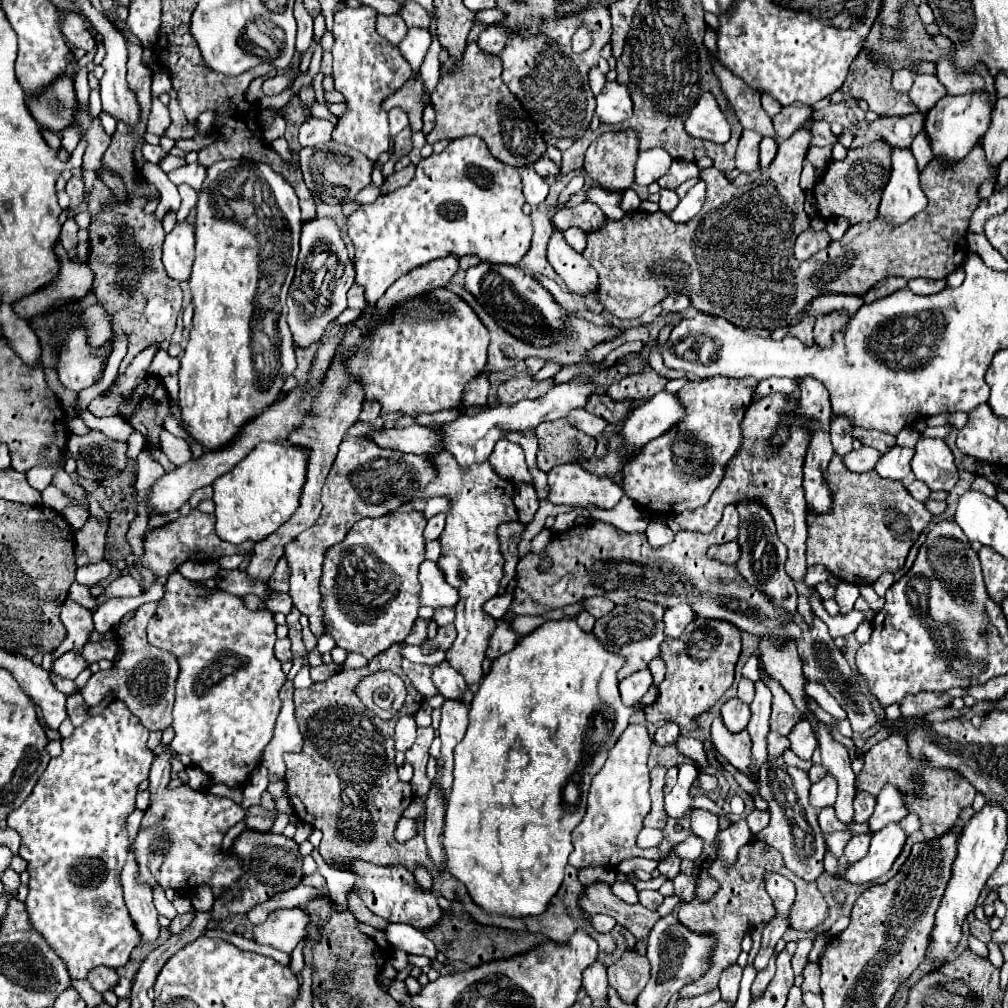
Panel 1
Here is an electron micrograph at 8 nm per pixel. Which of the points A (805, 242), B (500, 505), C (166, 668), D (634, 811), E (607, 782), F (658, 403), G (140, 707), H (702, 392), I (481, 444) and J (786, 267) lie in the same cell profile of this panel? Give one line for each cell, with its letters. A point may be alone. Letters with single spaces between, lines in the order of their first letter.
A
B
C G
D E
F
H
I
J

